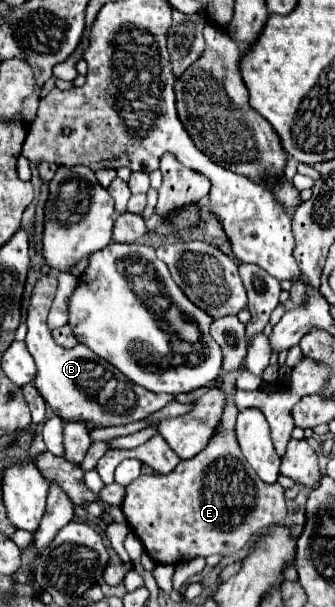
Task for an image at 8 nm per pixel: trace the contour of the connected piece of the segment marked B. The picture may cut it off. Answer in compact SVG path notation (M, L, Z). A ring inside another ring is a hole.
M42 275L36 281L30 297L28 315L26 315L26 325L28 325L26 347L34 357L38 369L32 383L58 417L70 421L86 419L100 427L108 427L108 425L140 421L146 415L162 409L168 401L172 401L172 395L152 393L148 389L138 387L136 383L126 379L126 375L122 375L116 367L112 367L108 361L94 355L94 351L90 351L86 345L76 345L72 349L60 347L52 339L50 329L46 327L46 315L54 299L54 291L56 291L56 277L50 279L48 275Z

